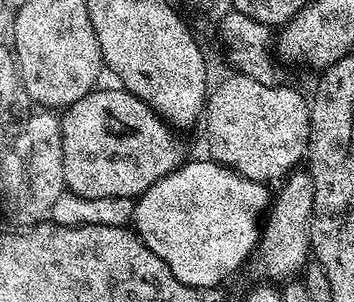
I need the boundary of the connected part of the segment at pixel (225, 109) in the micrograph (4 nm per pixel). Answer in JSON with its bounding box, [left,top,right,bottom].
[204,73,309,183]

